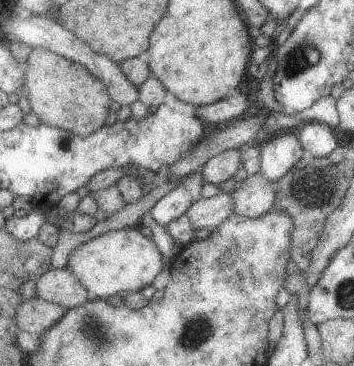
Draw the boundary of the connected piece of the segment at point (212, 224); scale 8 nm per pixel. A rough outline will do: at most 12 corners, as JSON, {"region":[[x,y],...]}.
{"region":[[231,193],[202,196],[185,215],[196,231],[233,213]]}

